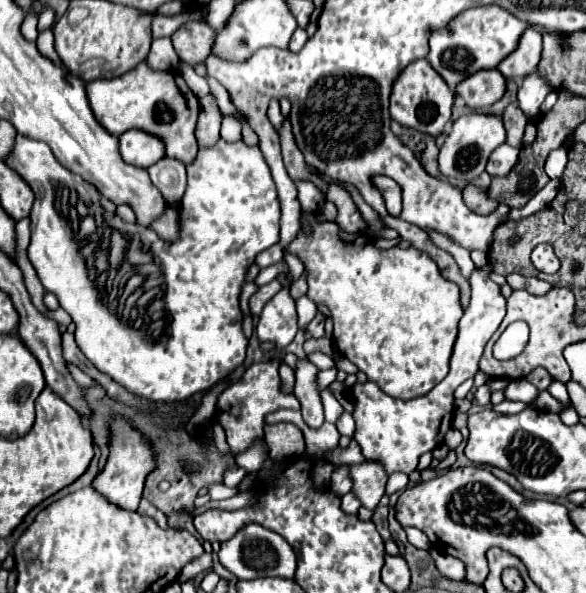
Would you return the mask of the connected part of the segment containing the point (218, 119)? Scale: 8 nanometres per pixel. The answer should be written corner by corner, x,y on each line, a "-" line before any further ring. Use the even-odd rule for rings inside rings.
208,93
200,99
200,113
198,113
198,123
196,123
198,147
210,149
218,143
220,123
222,123
222,113
218,109
218,103
216,103
214,95

